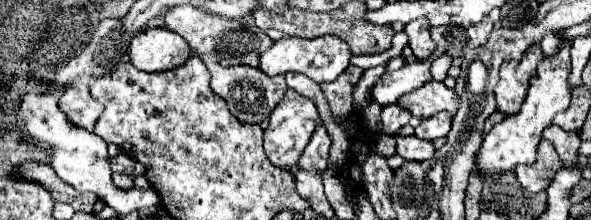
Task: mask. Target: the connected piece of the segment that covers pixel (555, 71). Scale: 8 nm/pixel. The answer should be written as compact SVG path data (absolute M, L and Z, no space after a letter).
M570 45L562 47L560 53L552 59L544 59L538 65L536 77L530 79L530 89L522 109L516 115L504 117L502 123L494 125L474 159L476 171L486 177L494 173L506 173L516 169L516 165L532 165L536 161L536 147L542 139L542 129L548 127L556 113L566 111L570 105L570 91L568 91L568 75L570 75Z

